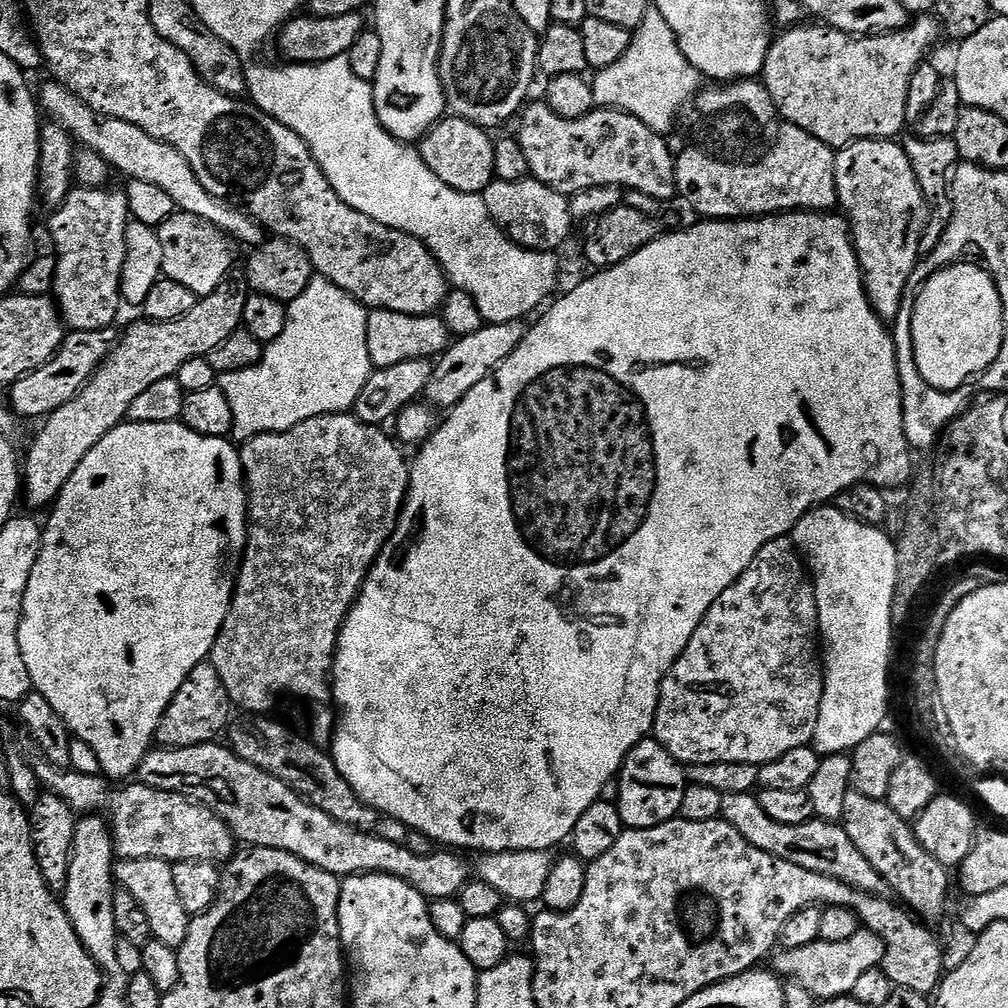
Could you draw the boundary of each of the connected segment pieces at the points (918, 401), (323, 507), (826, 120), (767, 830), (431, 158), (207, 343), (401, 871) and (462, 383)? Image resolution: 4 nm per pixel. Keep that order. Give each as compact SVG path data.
M910 286L902 298L902 310L898 310L898 318L891 329L892 341L896 347L896 361L898 362L898 378L900 379L900 394L904 397L902 410L904 411L904 429L909 445L916 448L937 447L942 433L953 420L965 411L969 405L967 389L956 389L953 392L939 392L931 388L918 374L918 362L914 362L914 338L912 337L912 319L916 305L917 289Z
M337 414L310 418L285 432L267 432L243 441L239 449L240 461L244 467L244 483L248 493L248 544L244 548L244 558L240 561L240 571L236 574L236 589L232 595L232 605L226 614L226 622L212 647L210 663L218 670L222 686L237 709L248 714L268 714L279 696L297 696L300 700L313 700L313 705L324 706L332 695L332 663L336 657L336 643L348 612L355 604L360 588L368 576L368 571L384 549L384 544L392 537L392 531L400 517L400 507L408 494L409 461L404 461L401 445L391 435L384 433L383 427L363 424L354 414Z
M920 14L907 24L906 27L900 28L896 32L887 32L881 36L851 36L845 32L840 32L836 28L829 28L827 26L815 26L816 28L804 27L793 26L781 31L779 33L781 36L777 40L775 37L768 45L762 82L766 86L766 90L770 90L770 98L774 98L777 113L783 119L785 116L785 121L788 124L793 124L802 130L806 130L806 134L814 134L814 138L818 138L833 150L845 148L848 144L853 144L855 140L891 140L899 137L899 132L906 128L906 98L910 90L910 80L914 70L918 70L918 66L925 63L927 56L924 55L927 54L928 48L934 47L939 42L940 36L942 37L942 25L939 19L932 14Z
M751 792L725 794L719 819L734 826L734 830L738 830L738 834L742 834L742 838L746 838L750 846L758 846L758 850L774 858L782 858L786 862L794 862L794 866L802 866L806 870L842 880L870 896L889 895L890 889L882 874L878 874L878 870L870 866L870 858L866 858L866 854L861 854L858 846L850 842L850 834L846 834L843 824L839 822L813 818L802 822L802 826L785 826L766 815L766 810L762 810L760 805L759 795Z
M452 114L433 126L419 141L420 157L442 178L446 186L459 192L483 194L496 179L494 170L494 140L485 129Z
M229 278L214 290L214 294L199 297L190 314L170 322L140 318L137 324L122 332L112 355L106 357L84 389L43 421L44 426L31 446L28 458L22 462L22 496L25 501L28 499L29 506L47 509L55 504L62 486L70 482L70 474L78 470L78 462L82 462L82 458L86 458L110 430L128 420L130 405L138 394L154 386L154 382L162 382L162 378L175 376L190 358L207 358L214 346L241 328L249 295L247 279Z
M213 742L185 748L153 747L140 763L139 783L163 792L177 792L198 804L205 804L228 823L228 829L241 845L289 852L337 878L381 872L405 880L429 902L459 897L461 890L473 879L473 869L472 872L468 869L467 862L460 857L463 855L452 850L435 850L422 857L412 853L406 844L388 842L386 838L359 832L342 822L336 822L330 818L330 814L322 814L322 810L290 790L286 782L238 758L231 747L221 744Z
M515 320L505 324L485 324L474 334L453 339L449 348L435 361L423 399L433 409L450 410L458 402L462 402L462 398L466 398L466 394L470 394L470 390L474 390L474 386L482 382L482 378L486 378L503 360L514 354L514 350L522 342L525 331L525 325Z

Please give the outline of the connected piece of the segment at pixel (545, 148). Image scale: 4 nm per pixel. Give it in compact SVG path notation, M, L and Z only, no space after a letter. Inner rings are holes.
M547 102L539 103L529 103L518 116L518 121L520 120L518 139L522 150L526 153L531 179L542 182L569 198L578 195L582 190L598 186L614 186L628 192L650 194L650 198L661 202L677 199L674 148L672 152L671 146L664 141L667 139L661 133L650 130L646 122L634 118L628 112L621 112L618 108L602 107L597 107L582 118L567 120L554 114L554 110L550 110Z

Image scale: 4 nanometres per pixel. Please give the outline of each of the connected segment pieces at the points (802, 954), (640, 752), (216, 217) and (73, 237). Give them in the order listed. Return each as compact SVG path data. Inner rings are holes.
M861 930L844 942L826 942L819 939L810 946L786 948L777 951L771 960L771 967L777 976L792 982L802 982L804 988L810 990L817 1001L823 1002L837 1000L839 996L851 996L854 985L862 974L866 974L866 970L883 965L884 944L873 932Z
M645 738L626 754L620 768L620 789L616 808L622 814L625 829L653 828L679 817L682 794L686 794L689 779L680 761L675 760L655 738Z
M48 82L48 85L38 92L38 104L43 115L51 123L65 128L77 145L102 154L102 158L106 158L108 165L119 175L121 172L128 180L151 182L152 185L159 186L161 190L166 190L166 194L174 198L179 211L189 212L218 226L228 233L233 241L240 243L241 240L242 243L248 244L247 246L264 243L265 229L261 228L247 212L240 212L237 208L232 208L218 198L214 198L214 194L210 194L210 190L206 190L206 186L198 182L198 174L190 170L190 162L186 162L186 158L182 158L182 154L174 146L158 138L150 138L146 130L130 122L98 115L94 109L86 106L86 102L79 100L65 84Z
M112 186L102 188L73 187L68 199L55 209L52 216L52 240L56 243L56 286L54 299L64 323L73 332L78 330L102 330L117 322L116 315L122 309L120 283L126 262L126 230L130 223L127 191L115 192Z

